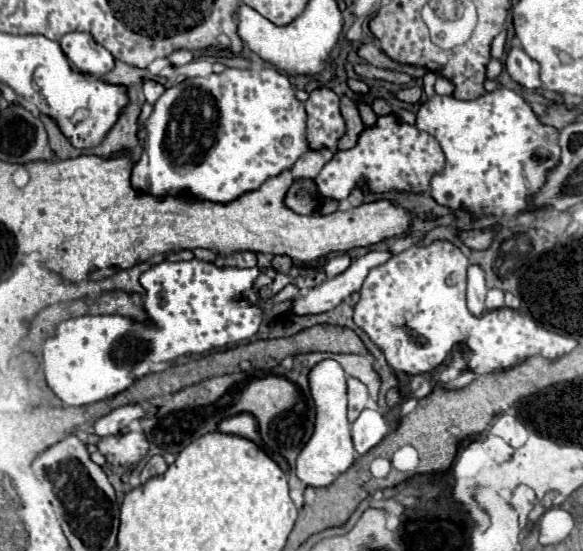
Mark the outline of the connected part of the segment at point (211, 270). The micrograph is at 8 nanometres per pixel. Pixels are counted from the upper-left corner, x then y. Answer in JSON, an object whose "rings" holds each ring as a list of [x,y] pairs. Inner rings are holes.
{"rings":[[[198,258],[184,262],[162,260],[150,266],[140,274],[140,284],[144,288],[142,306],[148,314],[148,320],[138,322],[120,314],[106,314],[80,316],[62,322],[56,328],[54,336],[46,340],[42,350],[48,386],[66,406],[84,406],[112,398],[118,392],[126,390],[134,380],[146,376],[152,364],[168,362],[184,354],[202,354],[252,338],[264,320],[264,310],[258,304],[250,304],[250,300],[244,300],[244,294],[254,286],[258,274],[258,268],[218,268],[214,262],[204,262]]]}

